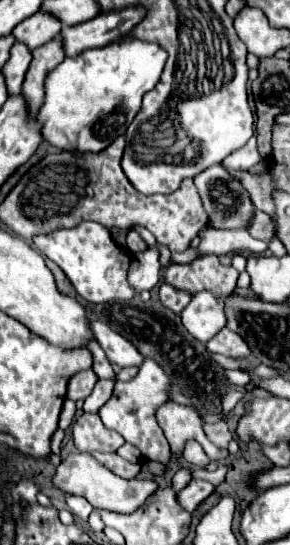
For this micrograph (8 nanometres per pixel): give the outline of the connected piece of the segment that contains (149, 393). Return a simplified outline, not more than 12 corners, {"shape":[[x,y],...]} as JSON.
{"shape":[[144,360],[116,382],[100,408],[106,428],[144,458],[168,462],[170,446],[154,418],[170,380]]}

